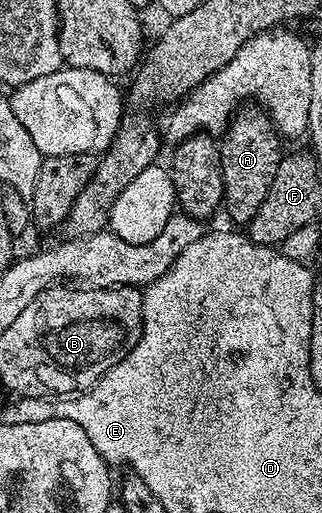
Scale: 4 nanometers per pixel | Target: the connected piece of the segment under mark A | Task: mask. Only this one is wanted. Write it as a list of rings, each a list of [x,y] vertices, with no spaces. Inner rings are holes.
[[[241,106],[234,111],[219,140],[221,154],[221,177],[223,178],[223,212],[226,212],[237,226],[247,226],[263,204],[271,178],[281,165],[282,139],[275,131],[272,121],[264,111],[253,106]],[[257,111],[257,112],[256,112]]]

